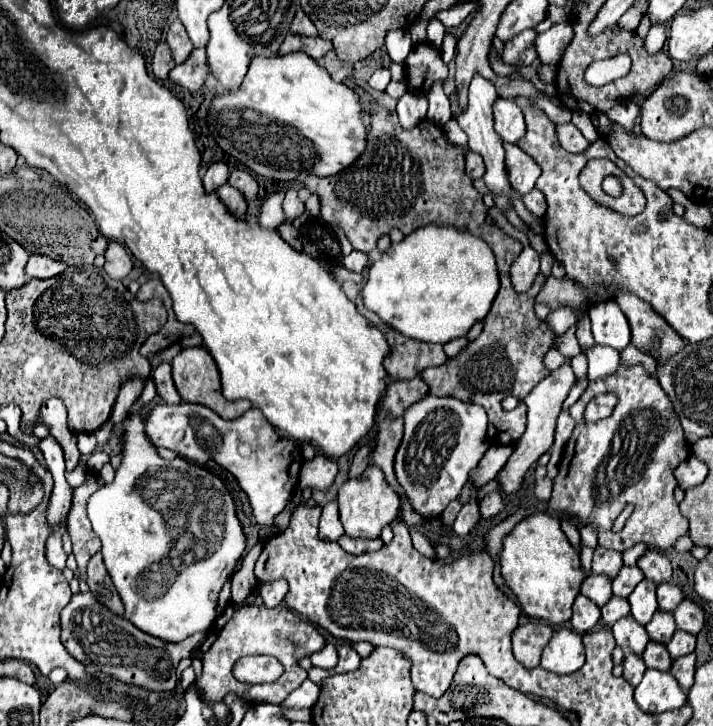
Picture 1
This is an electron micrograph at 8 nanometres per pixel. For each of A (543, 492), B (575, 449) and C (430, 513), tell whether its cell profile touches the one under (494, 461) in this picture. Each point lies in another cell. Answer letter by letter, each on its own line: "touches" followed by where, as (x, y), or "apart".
A: apart
B: apart
C: touches (478, 462)

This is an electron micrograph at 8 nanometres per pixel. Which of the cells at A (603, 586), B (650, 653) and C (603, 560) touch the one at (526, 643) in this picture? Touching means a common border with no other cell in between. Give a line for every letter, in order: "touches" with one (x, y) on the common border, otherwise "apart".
A: apart
B: apart
C: apart

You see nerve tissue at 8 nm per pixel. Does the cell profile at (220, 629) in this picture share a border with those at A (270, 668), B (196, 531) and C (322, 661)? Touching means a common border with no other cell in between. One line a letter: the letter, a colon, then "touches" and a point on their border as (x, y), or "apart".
A: touches (257, 683)
B: touches (211, 625)
C: touches (317, 651)

